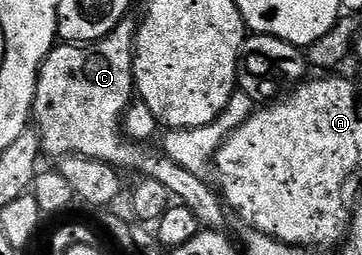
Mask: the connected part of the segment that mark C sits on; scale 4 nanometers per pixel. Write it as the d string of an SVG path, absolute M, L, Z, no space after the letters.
M124 19L119 22L119 26L112 31L108 37L102 37L100 41L93 41L90 43L59 43L52 49L51 53L43 61L42 67L39 69L39 78L37 79L37 87L35 88L35 108L33 110L33 125L39 135L39 141L43 144L43 153L49 155L52 153L55 159L62 159L72 155L77 157L94 157L96 161L104 161L110 165L114 165L120 171L126 169L136 169L139 172L140 178L148 177L149 179L157 179L157 183L162 183L165 187L169 188L172 198L175 198L180 204L184 205L193 213L194 217L198 219L200 228L212 233L224 233L229 227L227 215L214 191L209 189L208 185L203 181L205 180L200 174L190 172L187 168L181 167L177 163L173 163L173 159L169 159L166 153L160 151L155 147L144 148L142 144L136 143L128 139L123 131L123 122L121 120L124 113L127 111L128 105L133 100L133 90L135 87L135 77L131 74L133 71L133 59L135 58L135 34L137 32L136 22L131 19Z

